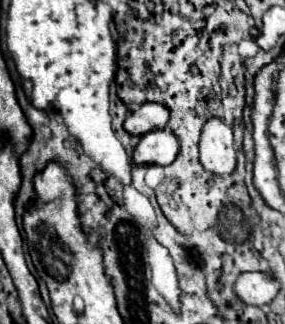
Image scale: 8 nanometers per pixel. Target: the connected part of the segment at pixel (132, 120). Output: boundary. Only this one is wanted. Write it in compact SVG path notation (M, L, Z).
M143 103L137 111L125 119L125 131L131 135L145 135L155 129L163 129L169 121L169 109L159 103Z

